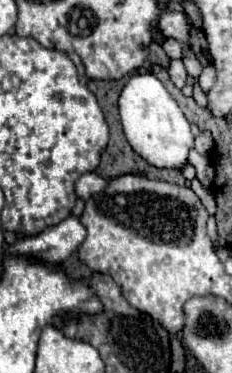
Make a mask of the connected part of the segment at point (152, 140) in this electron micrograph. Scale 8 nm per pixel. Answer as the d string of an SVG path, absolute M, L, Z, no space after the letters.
M153 74L131 76L131 80L127 82L127 86L123 88L123 92L119 96L119 116L121 116L121 124L123 124L123 132L127 136L127 142L151 166L183 170L183 166L189 164L189 152L195 148L193 146L195 136L191 132L191 124L189 124L187 116L183 114L183 110L179 108L179 104L173 100L173 96L167 92L167 88Z

